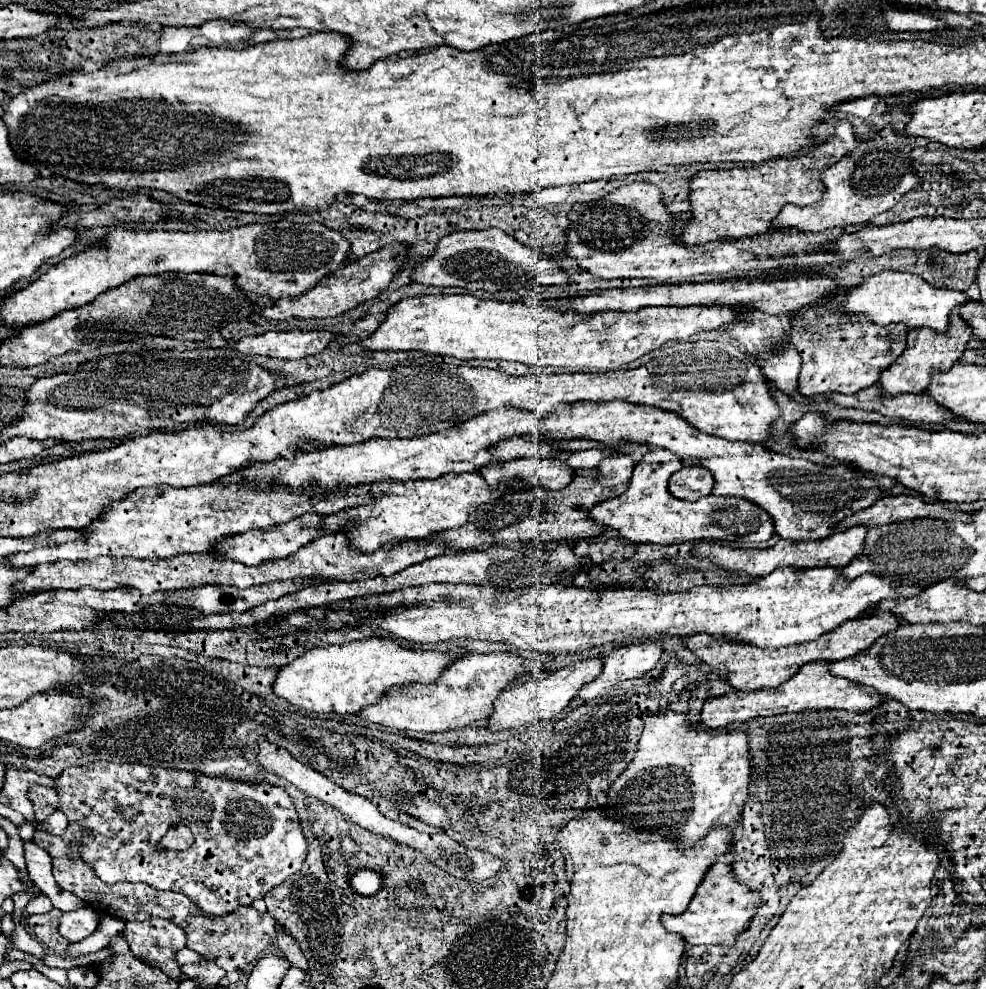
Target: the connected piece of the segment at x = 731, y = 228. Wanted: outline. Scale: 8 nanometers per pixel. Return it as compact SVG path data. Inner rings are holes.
M842 120L836 126L836 134L818 144L816 148L812 148L806 154L796 154L792 158L778 158L778 160L766 160L760 166L748 166L748 168L730 168L730 170L704 170L698 172L696 176L692 176L690 180L690 192L692 192L692 222L684 232L684 240L690 246L706 246L710 242L716 240L740 240L740 238L748 238L748 236L764 236L774 232L776 228L772 228L772 220L776 218L776 214L782 210L784 204L814 204L822 194L824 194L824 182L820 182L820 174L840 162L850 150L854 150L860 144L860 140L856 138L852 126Z

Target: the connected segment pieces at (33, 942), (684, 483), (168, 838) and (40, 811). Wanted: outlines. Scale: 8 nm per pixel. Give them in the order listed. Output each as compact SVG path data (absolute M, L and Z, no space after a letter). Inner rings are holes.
M14 916L14 922L16 922L16 932L12 934L14 946L16 946L18 950L28 952L28 954L32 954L32 956L36 956L36 958L42 960L42 958L46 956L42 944L40 944L36 938L32 938L32 936L24 930L24 926L20 926L20 920L16 920L16 916Z
M700 466L682 468L682 470L674 472L668 482L670 494L678 500L688 500L688 502L696 502L696 500L708 496L712 492L713 486L712 474Z
M174 824L166 832L166 836L160 840L158 848L160 850L188 850L192 846L192 842L194 842L194 836L188 830L188 826Z
M32 786L30 792L28 792L30 800L34 802L34 812L36 812L36 818L42 822L46 820L48 816L52 816L56 810L58 810L58 798L56 798L56 792L50 790L50 788L44 788L44 786Z

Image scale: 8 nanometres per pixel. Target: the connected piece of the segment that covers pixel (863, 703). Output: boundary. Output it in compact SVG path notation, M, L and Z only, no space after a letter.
M816 660L806 666L802 666L788 682L780 684L778 688L764 688L756 692L728 692L718 698L708 698L704 702L704 708L700 712L700 724L718 730L726 728L732 722L748 722L756 716L776 716L784 712L800 712L800 710L824 710L824 708L842 708L848 712L866 712L878 702L884 702L886 698L876 694L876 690L860 686L856 682L850 682L846 678L836 678L828 672L826 660Z

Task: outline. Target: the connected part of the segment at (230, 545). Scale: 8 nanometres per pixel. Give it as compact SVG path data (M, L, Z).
M304 514L300 518L294 518L286 524L272 526L268 530L256 530L256 532L246 532L246 534L234 534L228 536L220 542L220 546L214 550L214 556L220 558L232 558L234 562L242 562L246 566L260 566L264 562L274 562L280 558L286 558L294 552L298 552L302 546L318 538L318 528L320 528L320 514Z

